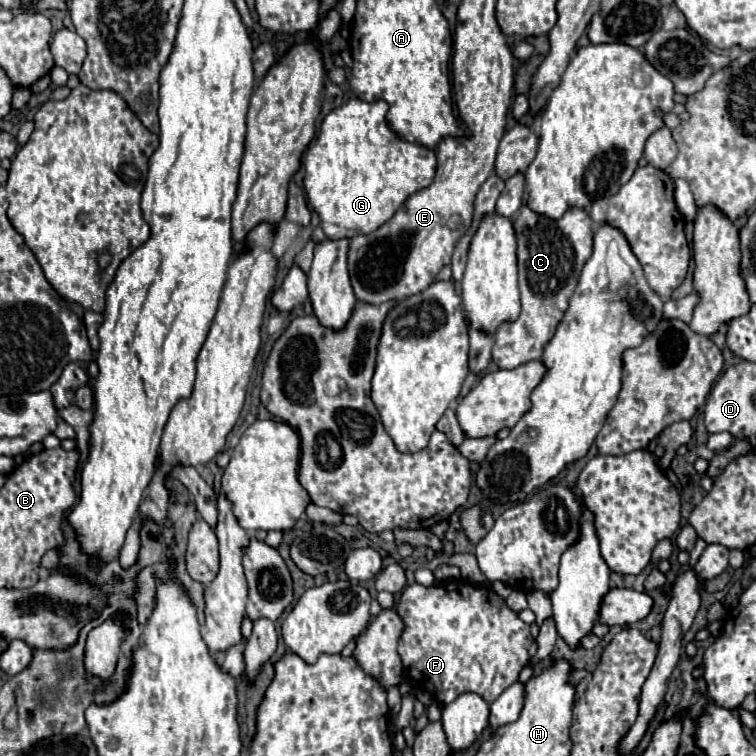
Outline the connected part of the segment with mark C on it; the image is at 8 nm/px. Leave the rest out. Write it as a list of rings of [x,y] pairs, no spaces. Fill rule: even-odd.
[[[523,204],[511,222],[517,234],[521,314],[515,322],[501,324],[493,336],[493,362],[499,368],[517,368],[525,362],[541,360],[543,346],[553,338],[559,322],[563,320],[579,274],[593,250],[593,220],[583,208],[571,208],[563,218],[553,220],[543,214],[535,214],[527,204]]]

